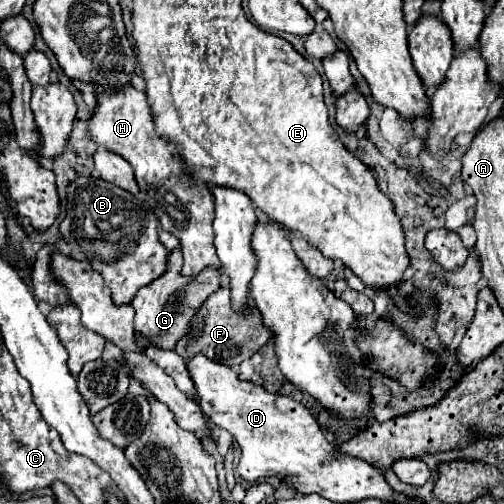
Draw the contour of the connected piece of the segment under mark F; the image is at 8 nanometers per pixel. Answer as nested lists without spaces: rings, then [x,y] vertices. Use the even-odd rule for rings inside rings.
[[[219,287],[211,297],[207,297],[205,305],[197,313],[197,327],[199,327],[199,331],[191,337],[181,339],[175,347],[175,351],[183,359],[189,359],[197,353],[203,353],[209,359],[213,359],[217,363],[223,363],[227,367],[237,367],[239,363],[249,359],[271,337],[269,329],[261,323],[261,315],[257,313],[255,305],[251,305],[251,309],[247,309],[245,313],[235,313],[233,311],[231,299],[229,299],[229,287]]]

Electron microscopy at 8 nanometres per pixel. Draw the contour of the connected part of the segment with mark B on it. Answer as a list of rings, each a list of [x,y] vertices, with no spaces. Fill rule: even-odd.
[[[95,175],[77,177],[67,185],[67,205],[65,205],[65,215],[59,225],[59,231],[67,241],[67,245],[71,247],[71,257],[79,261],[89,261],[93,269],[103,275],[103,281],[111,289],[111,299],[115,305],[129,303],[141,287],[149,285],[153,279],[165,273],[169,249],[159,241],[157,217],[153,215],[151,209],[145,209],[139,197],[103,181],[101,177],[95,177]]]

